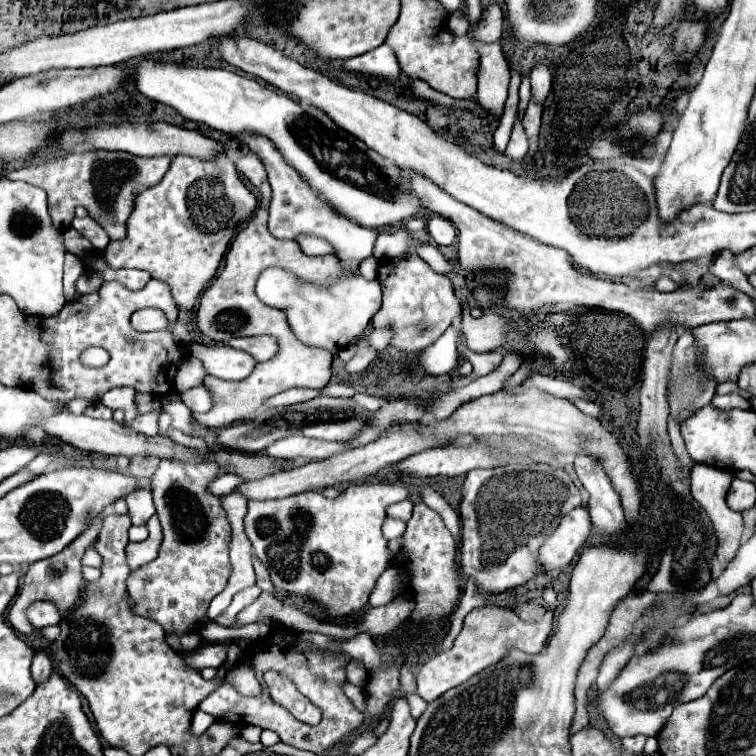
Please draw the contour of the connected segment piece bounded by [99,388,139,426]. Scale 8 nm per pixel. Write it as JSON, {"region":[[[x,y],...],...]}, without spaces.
{"region":[[[113,388],[109,390],[99,403],[105,404],[111,410],[121,408],[125,412],[125,424],[129,426],[137,416],[137,406],[135,406],[135,390],[133,388]]]}

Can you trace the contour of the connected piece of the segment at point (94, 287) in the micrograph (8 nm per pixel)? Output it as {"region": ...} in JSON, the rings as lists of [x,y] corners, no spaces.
{"region":[[[87,273],[83,274],[77,280],[77,292],[79,294],[89,294],[89,292],[97,292],[101,286],[101,280],[97,280],[95,276]]]}

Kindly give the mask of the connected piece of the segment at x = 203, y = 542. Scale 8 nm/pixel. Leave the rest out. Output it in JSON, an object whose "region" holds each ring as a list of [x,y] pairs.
{"region":[[[161,460],[157,472],[151,476],[151,490],[157,506],[157,516],[163,526],[163,542],[159,548],[159,556],[133,570],[127,578],[127,594],[133,602],[133,614],[149,618],[163,626],[165,634],[191,634],[209,622],[207,608],[209,602],[227,586],[231,576],[229,562],[229,540],[231,540],[231,524],[227,522],[227,514],[219,502],[221,496],[215,496],[207,490],[207,486],[219,476],[219,466],[215,462],[201,464],[177,464],[173,460]]]}

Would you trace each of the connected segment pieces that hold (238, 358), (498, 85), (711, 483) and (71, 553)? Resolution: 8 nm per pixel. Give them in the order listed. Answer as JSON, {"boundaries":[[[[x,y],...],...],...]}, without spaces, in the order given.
{"boundaries":[[[[189,344],[191,356],[199,358],[205,370],[221,380],[243,380],[247,378],[257,362],[251,354],[243,350],[235,350],[231,346],[205,346],[205,344]]],[[[481,44],[481,72],[479,72],[479,104],[493,116],[501,116],[503,104],[507,100],[509,86],[509,66],[503,56],[501,44]]],[[[695,464],[691,470],[691,492],[695,496],[695,500],[699,500],[699,504],[705,508],[707,516],[711,520],[713,531],[717,536],[717,558],[723,566],[727,566],[736,555],[741,545],[741,535],[743,532],[743,516],[741,512],[735,512],[727,506],[727,490],[733,482],[733,474],[731,472],[723,472],[723,470],[713,470],[709,466],[703,464]]],[[[89,524],[89,528],[86,528],[85,532],[75,540],[71,542],[71,546],[67,546],[63,552],[51,556],[51,558],[45,558],[45,560],[39,560],[39,562],[33,562],[23,578],[23,588],[19,590],[19,594],[15,596],[15,604],[11,606],[9,610],[9,622],[11,626],[21,632],[21,634],[31,634],[35,628],[29,624],[27,616],[25,616],[25,610],[31,602],[35,600],[51,600],[59,606],[61,614],[65,612],[71,612],[75,606],[77,606],[77,600],[83,596],[83,586],[85,586],[85,580],[81,576],[81,556],[85,554],[87,546],[91,542],[97,540],[97,534],[99,534],[101,526],[99,524]]]]}

